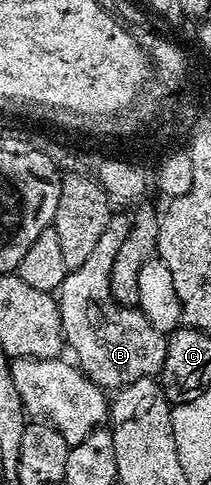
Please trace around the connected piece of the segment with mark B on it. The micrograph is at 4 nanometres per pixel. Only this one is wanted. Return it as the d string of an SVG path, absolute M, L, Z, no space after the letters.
M113 214L86 262L69 270L58 289L64 343L72 347L80 371L105 390L122 389L138 378L159 377L167 356L168 336L154 330L139 307L125 307L112 296L111 267L128 237L129 225L128 216Z

